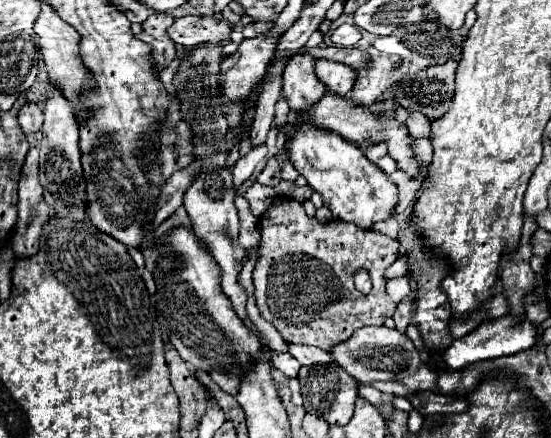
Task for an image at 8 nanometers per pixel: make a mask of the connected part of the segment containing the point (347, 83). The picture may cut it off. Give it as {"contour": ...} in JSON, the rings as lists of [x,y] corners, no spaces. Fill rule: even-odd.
{"contour":[[[317,59],[315,61],[315,75],[327,87],[327,91],[335,95],[347,95],[355,83],[355,73],[345,63]]]}

